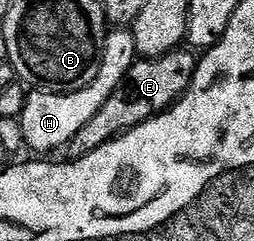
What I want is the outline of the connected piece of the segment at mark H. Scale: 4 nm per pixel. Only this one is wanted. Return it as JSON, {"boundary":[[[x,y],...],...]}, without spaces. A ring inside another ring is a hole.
{"boundary":[[[115,30],[108,35],[106,44],[103,45],[103,61],[99,67],[97,78],[85,86],[85,90],[76,92],[41,92],[28,91],[27,101],[23,107],[23,115],[19,117],[19,125],[23,128],[25,142],[30,151],[58,153],[69,138],[75,137],[90,120],[97,115],[97,110],[109,102],[109,94],[121,86],[125,74],[129,74],[135,65],[137,53],[135,51],[135,37],[130,31]]]}

